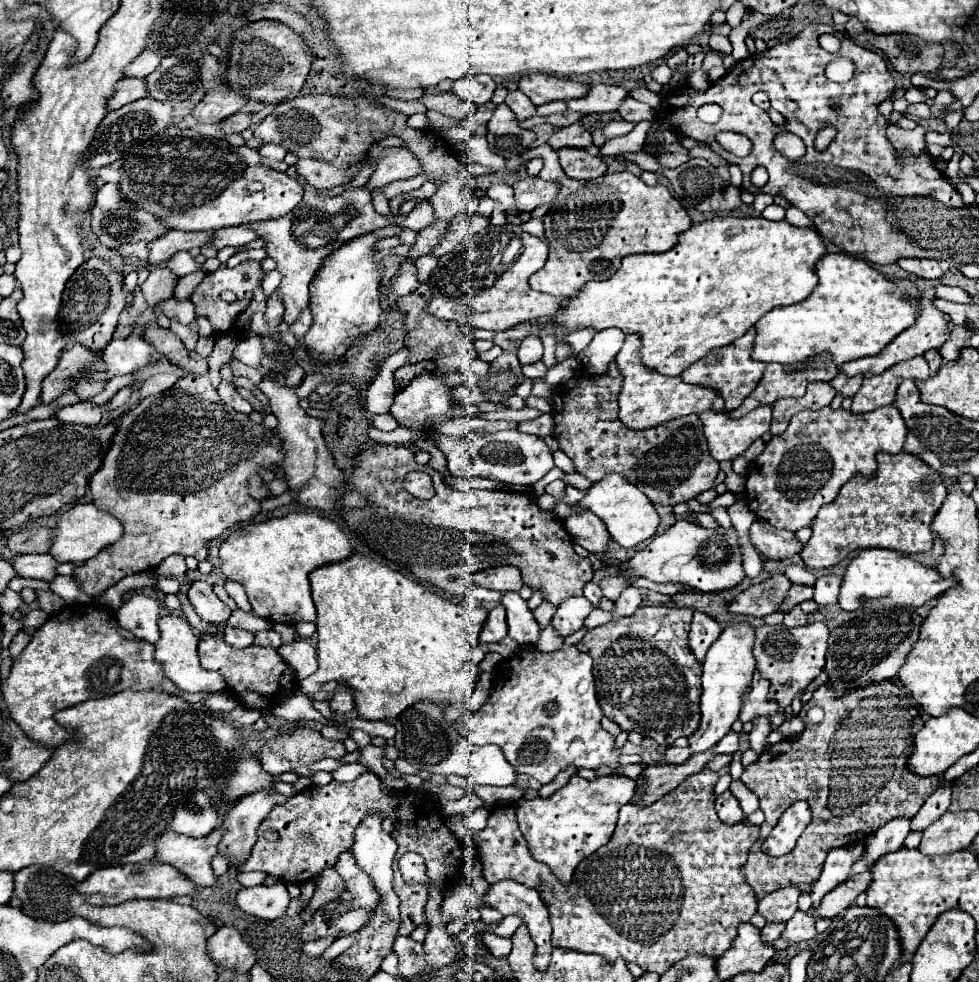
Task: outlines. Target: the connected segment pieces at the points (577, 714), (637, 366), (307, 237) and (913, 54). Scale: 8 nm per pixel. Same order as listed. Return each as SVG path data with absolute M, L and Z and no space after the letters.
M566 643L562 645L562 649L552 653L544 653L536 645L522 645L518 647L518 653L502 661L500 669L494 673L494 691L490 693L482 709L464 715L458 723L454 723L454 729L458 729L460 735L464 735L476 745L488 745L488 743L500 745L508 763L516 769L516 773L524 773L546 785L554 781L556 775L564 771L568 765L588 769L598 769L600 765L618 767L620 755L642 753L642 747L632 745L630 741L624 747L618 747L618 751L614 751L616 737L606 729L602 729L600 725L602 717L604 713L596 697L590 655L582 653L576 645Z
M626 335L624 347L620 349L620 353L616 355L616 363L620 373L624 375L624 383L622 383L622 391L620 391L620 421L630 427L630 429L646 429L646 427L654 427L660 425L664 421L670 419L678 419L690 413L702 413L706 409L714 409L714 411L722 411L724 409L724 399L716 389L710 389L706 385L690 385L686 381L682 381L680 375L676 377L668 377L668 375L658 375L656 371L650 371L644 363L642 363L642 341L638 339L638 335Z
M304 183L304 187L308 187L304 199L298 207L294 207L294 211L272 221L254 223L254 231L258 231L262 239L266 239L266 251L278 263L278 271L282 273L282 283L278 289L286 307L284 321L288 325L292 325L310 305L308 285L322 259L330 255L330 251L336 251L342 243L358 235L395 224L393 217L384 217L374 211L372 195L366 187L350 187L334 197L320 195L320 191L308 183Z
M850 17L844 27L852 37L856 33L866 33L866 43L882 49L892 61L894 69L906 77L912 73L934 73L940 69L944 55L944 47L940 43L928 43L916 35L876 35L866 31L866 27L854 17Z

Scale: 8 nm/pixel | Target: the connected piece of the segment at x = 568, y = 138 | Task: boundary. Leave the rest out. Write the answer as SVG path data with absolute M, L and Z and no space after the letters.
M582 115L580 121L568 125L568 127L562 127L558 129L550 139L548 143L558 151L562 147L588 147L592 145L592 129L598 125L598 127L604 127L604 121L596 121L596 123L584 123L584 117L590 117L590 115Z

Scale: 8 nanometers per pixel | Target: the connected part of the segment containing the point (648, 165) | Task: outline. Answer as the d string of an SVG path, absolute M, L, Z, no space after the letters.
M638 151L638 153L624 153L622 157L626 157L628 161L638 163L642 169L656 171L656 161L652 161L652 155L648 155L648 153L644 153L644 151Z

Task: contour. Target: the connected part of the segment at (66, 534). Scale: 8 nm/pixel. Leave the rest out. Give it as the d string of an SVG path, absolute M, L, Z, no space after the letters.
M86 503L86 505L74 505L70 511L62 513L62 517L58 519L56 531L54 531L54 543L50 549L50 555L58 561L58 563L84 563L88 559L92 559L94 555L98 555L100 549L108 547L110 543L118 543L124 535L124 527L122 523L110 515L108 511L98 509L94 503Z

